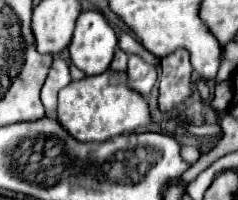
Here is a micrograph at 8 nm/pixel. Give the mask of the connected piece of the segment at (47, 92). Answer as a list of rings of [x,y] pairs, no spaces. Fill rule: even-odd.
[[[56,58],[52,68],[50,68],[50,74],[42,86],[42,104],[46,108],[48,114],[54,114],[54,108],[56,108],[56,98],[58,98],[58,92],[68,86],[72,82],[70,78],[70,68],[68,64],[62,60],[62,58]]]

